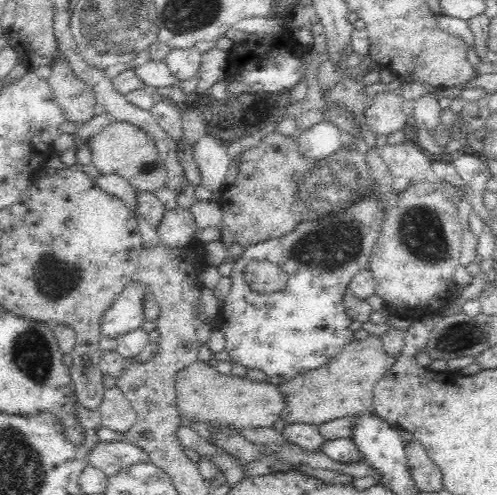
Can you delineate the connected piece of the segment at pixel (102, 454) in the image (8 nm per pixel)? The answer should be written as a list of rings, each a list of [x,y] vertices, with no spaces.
[[[126,440],[100,441],[88,451],[86,458],[90,468],[100,470],[108,477],[132,464],[149,461],[147,452]]]

